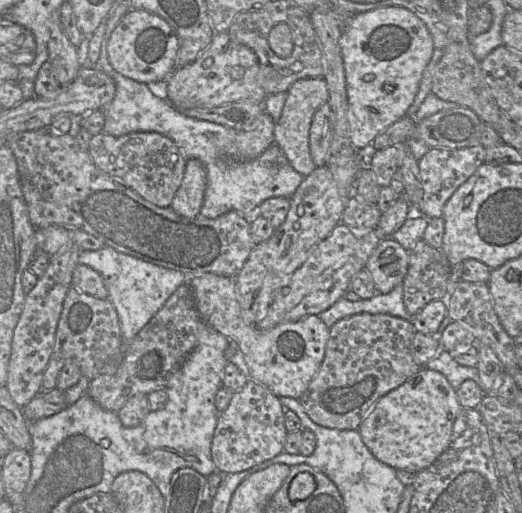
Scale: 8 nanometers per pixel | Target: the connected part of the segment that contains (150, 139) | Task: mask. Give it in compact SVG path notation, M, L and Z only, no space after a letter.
M134 132L123 136L99 133L92 137L89 153L100 171L121 180L142 198L162 208L171 206L187 163L177 145L157 132Z

